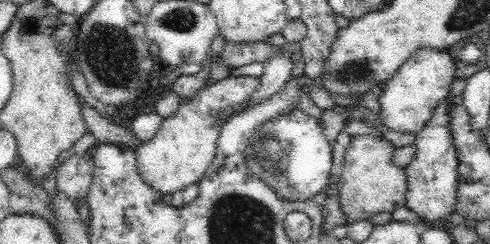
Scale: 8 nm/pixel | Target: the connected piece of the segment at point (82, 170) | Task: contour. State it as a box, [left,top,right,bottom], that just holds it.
[55,151,93,203]

